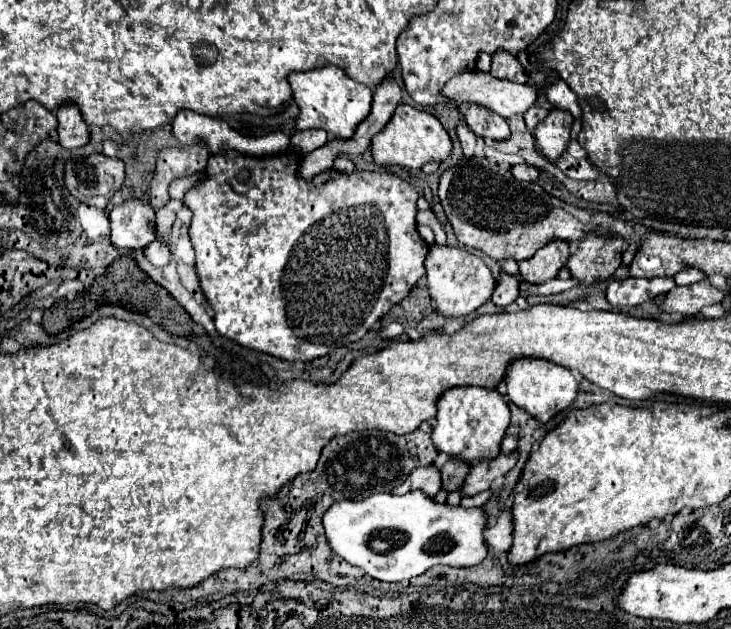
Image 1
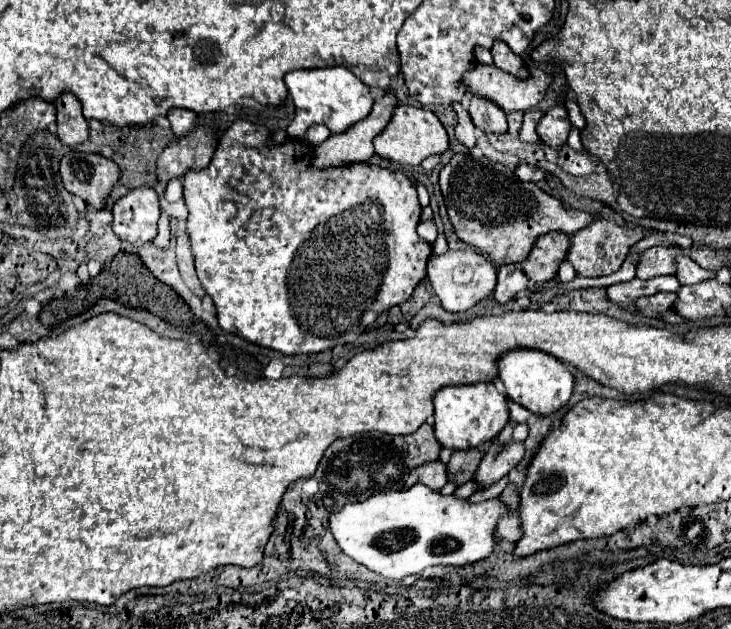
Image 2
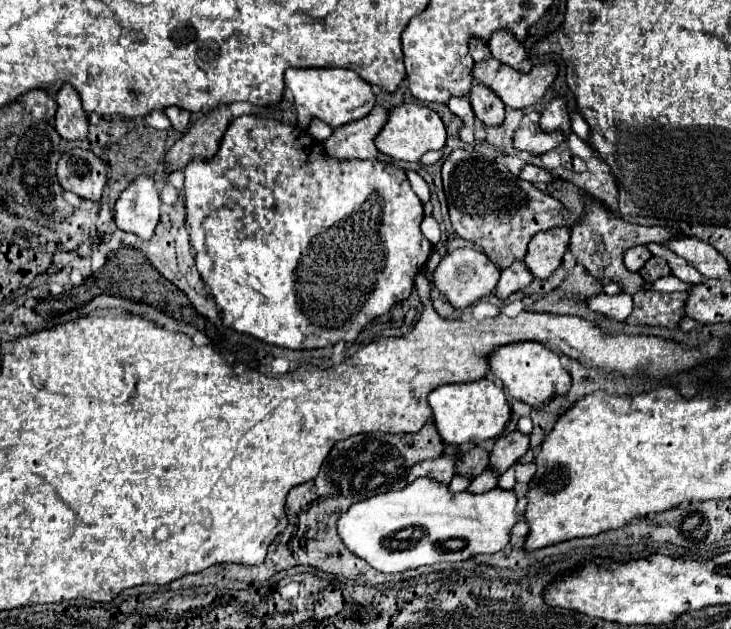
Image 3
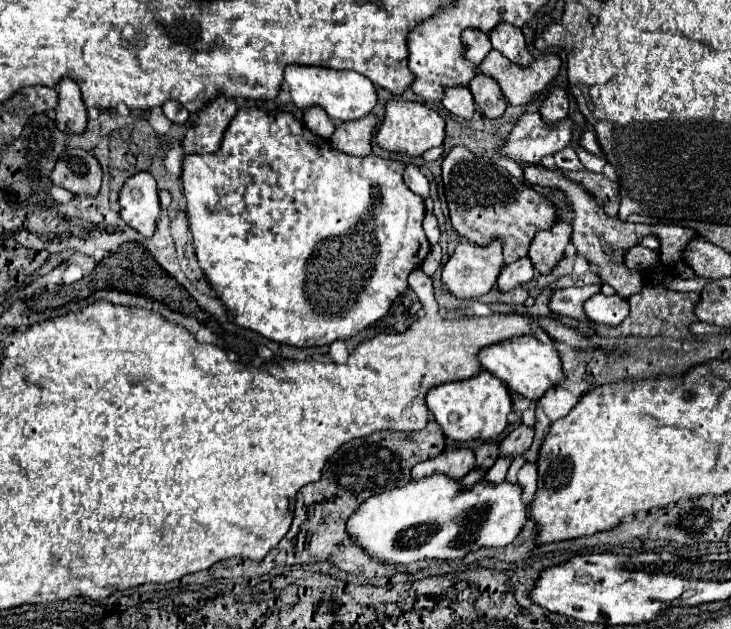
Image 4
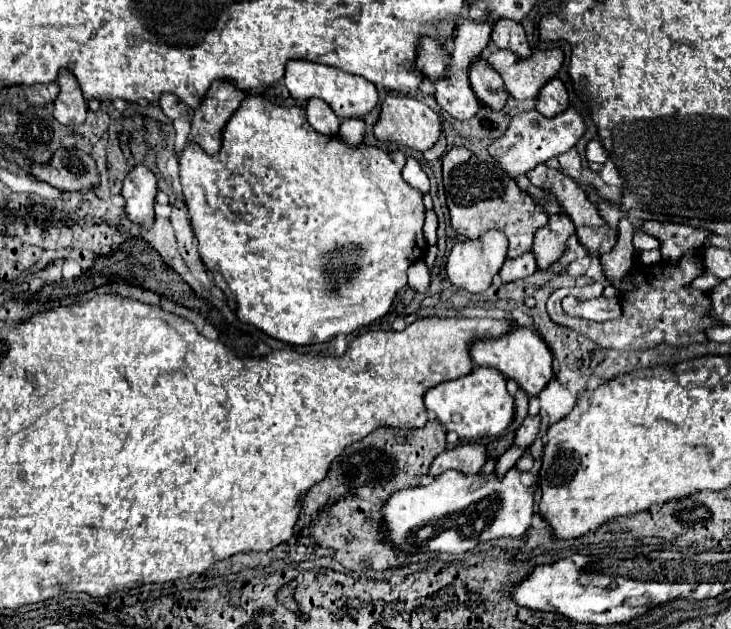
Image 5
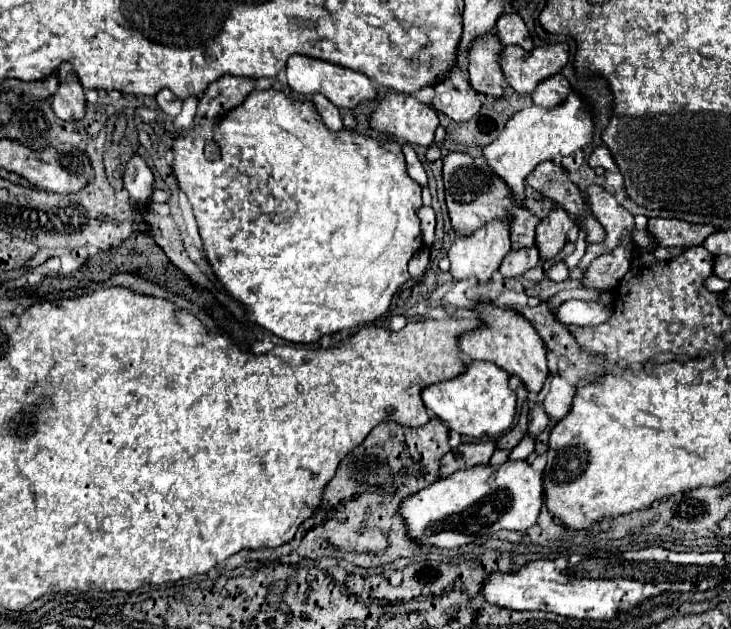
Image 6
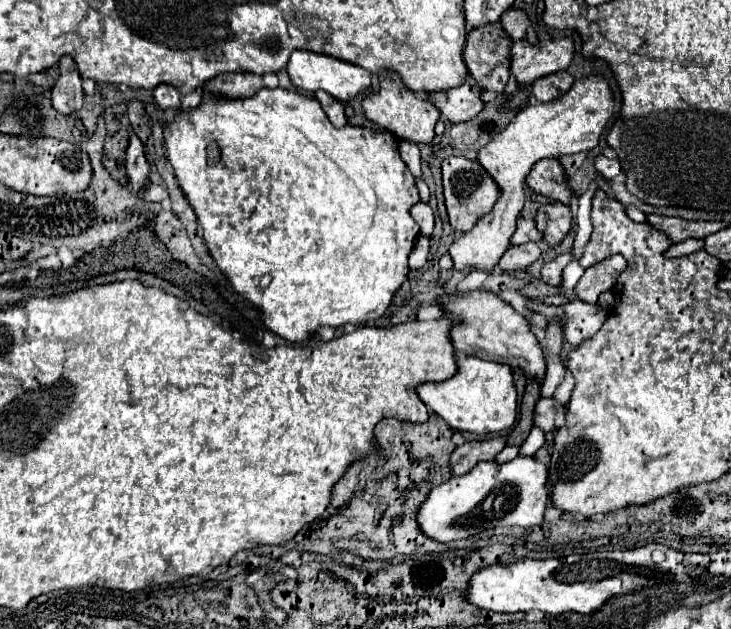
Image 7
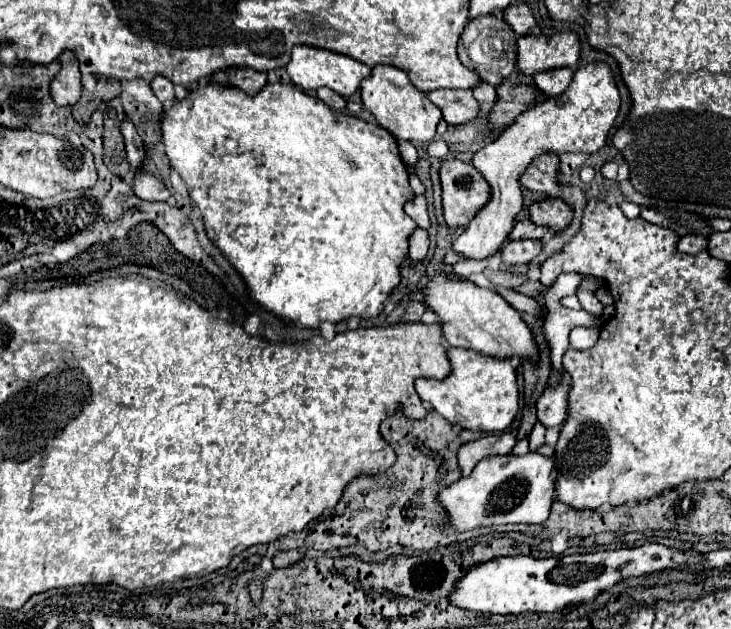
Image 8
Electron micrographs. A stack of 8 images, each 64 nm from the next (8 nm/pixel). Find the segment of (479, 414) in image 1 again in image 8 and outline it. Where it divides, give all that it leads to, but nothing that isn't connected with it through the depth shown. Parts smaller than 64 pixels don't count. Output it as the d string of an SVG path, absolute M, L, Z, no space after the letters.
M448 348L452 372L444 380L418 378L416 392L426 406L440 412L450 424L468 430L502 432L506 430L520 408L520 392L516 384L516 370L508 358L494 358L468 348Z

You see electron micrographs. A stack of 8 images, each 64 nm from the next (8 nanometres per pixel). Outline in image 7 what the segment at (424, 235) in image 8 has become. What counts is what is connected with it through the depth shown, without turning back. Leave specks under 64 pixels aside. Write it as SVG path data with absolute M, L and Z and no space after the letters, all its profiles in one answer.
M418 234L416 244L414 244L412 252L410 252L410 268L422 268L422 266L426 264L428 248L430 248L428 242L430 242L430 240L428 240L424 234Z

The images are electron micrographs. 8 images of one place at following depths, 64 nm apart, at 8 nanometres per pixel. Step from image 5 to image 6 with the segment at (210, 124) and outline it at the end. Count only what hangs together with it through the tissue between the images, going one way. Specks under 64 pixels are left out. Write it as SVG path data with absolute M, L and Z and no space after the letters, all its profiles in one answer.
M222 76L214 80L204 94L200 96L198 116L216 118L226 110L244 102L244 98L256 88L254 78L236 78L236 76Z

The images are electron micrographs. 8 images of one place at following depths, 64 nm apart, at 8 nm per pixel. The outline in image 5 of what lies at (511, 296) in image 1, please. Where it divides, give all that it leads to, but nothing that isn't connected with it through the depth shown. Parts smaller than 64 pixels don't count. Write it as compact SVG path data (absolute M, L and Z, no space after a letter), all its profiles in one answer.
M526 252L524 256L518 258L508 258L500 270L502 282L516 282L522 278L528 278L536 270L536 256L534 252Z

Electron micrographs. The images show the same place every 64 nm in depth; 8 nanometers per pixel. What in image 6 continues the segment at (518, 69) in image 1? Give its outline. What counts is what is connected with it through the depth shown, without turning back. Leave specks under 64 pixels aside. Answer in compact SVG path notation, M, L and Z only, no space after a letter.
M512 12L512 14L502 14L500 20L496 22L498 26L498 36L502 40L502 44L518 44L526 50L532 50L534 44L532 44L532 38L530 38L530 32L524 24L524 20Z

